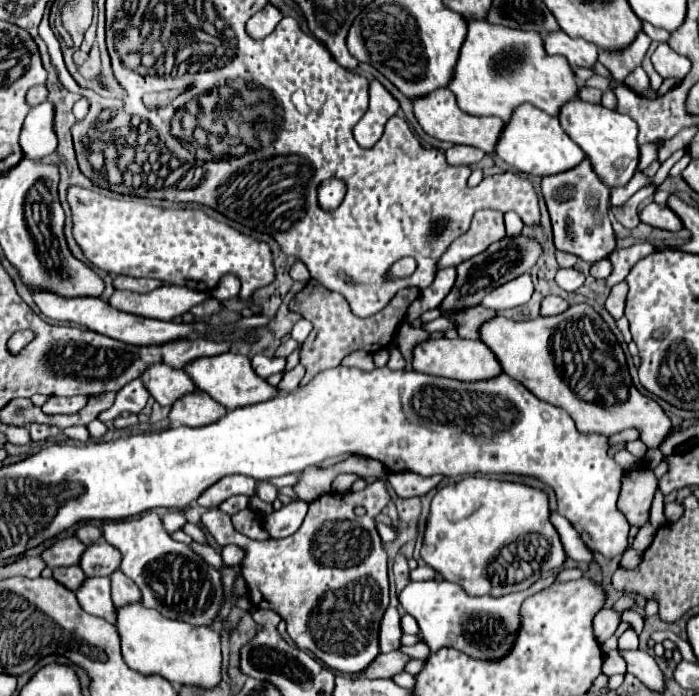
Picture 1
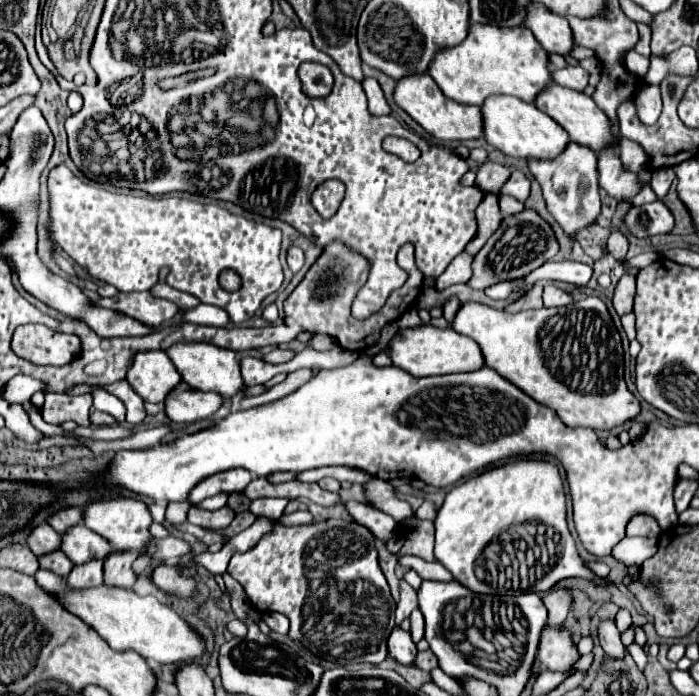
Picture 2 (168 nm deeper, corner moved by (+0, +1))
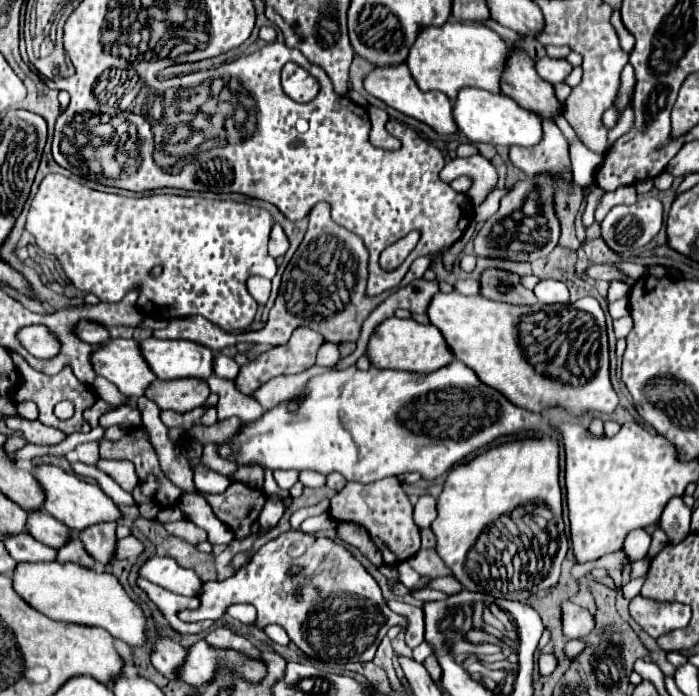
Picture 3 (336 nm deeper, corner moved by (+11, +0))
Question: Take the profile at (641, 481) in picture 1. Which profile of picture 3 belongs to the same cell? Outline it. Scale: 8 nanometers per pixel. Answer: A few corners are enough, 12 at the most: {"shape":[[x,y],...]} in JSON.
{"shape":[[644,529],[626,535],[624,551],[630,561],[642,559],[650,547]]}

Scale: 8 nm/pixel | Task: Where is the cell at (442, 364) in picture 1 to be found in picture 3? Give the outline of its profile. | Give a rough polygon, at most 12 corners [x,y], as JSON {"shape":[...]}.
{"shape":[[390,317],[368,341],[378,369],[432,373],[454,361],[434,325]]}

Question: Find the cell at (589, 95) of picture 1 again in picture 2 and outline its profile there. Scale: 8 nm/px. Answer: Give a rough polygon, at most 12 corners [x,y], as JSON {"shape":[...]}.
{"shape":[[581,66],[551,74],[553,82],[583,92],[589,74]]}

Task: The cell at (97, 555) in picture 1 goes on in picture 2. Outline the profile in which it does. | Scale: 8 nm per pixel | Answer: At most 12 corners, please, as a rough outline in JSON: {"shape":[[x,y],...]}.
{"shape":[[77,524],[61,534],[61,550],[73,564],[103,560],[111,546]]}

